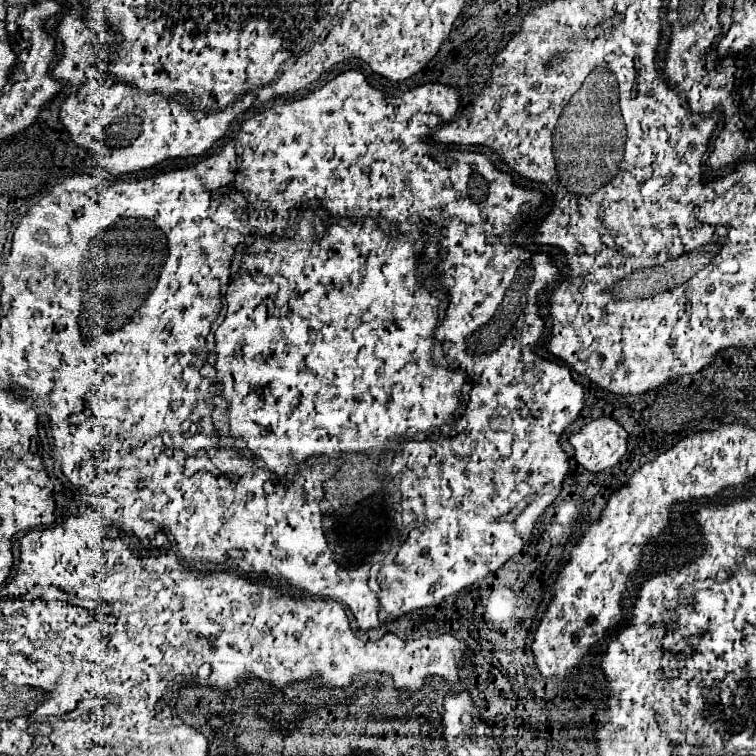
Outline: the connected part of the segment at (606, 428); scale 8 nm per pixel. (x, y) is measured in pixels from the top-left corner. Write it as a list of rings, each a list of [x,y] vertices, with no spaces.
[[[610,416],[592,420],[570,436],[576,450],[576,460],[588,472],[602,472],[612,468],[628,448],[628,432]]]

